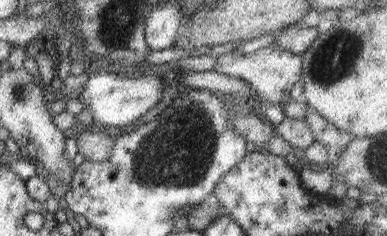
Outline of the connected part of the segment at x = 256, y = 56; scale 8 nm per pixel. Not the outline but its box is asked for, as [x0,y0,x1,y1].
[214,46,302,105]

